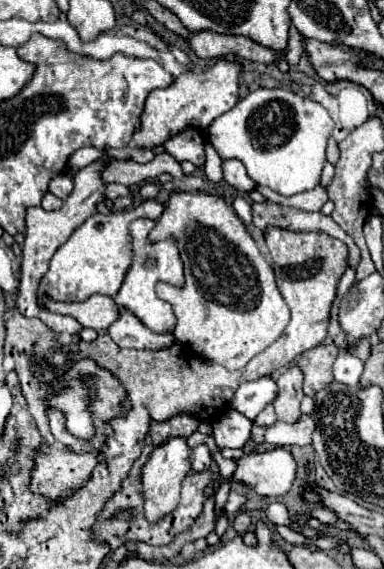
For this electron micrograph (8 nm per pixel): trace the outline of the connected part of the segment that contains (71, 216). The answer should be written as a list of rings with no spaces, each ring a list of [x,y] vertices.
[[[104,153],[94,163],[82,167],[80,171],[76,171],[73,176],[73,191],[58,211],[44,211],[42,207],[30,207],[28,213],[26,213],[26,241],[22,245],[22,277],[20,277],[20,285],[18,285],[18,299],[16,299],[16,303],[18,303],[18,309],[22,311],[22,315],[38,317],[40,321],[44,321],[58,335],[76,335],[80,331],[80,325],[72,317],[54,315],[54,313],[42,309],[36,303],[36,289],[38,289],[40,279],[48,271],[48,261],[52,259],[56,249],[70,237],[70,233],[84,219],[94,215],[96,213],[96,205],[100,201],[104,201],[104,197],[106,197],[106,183],[102,181],[102,171],[108,167],[108,161],[110,161],[110,157]]]

